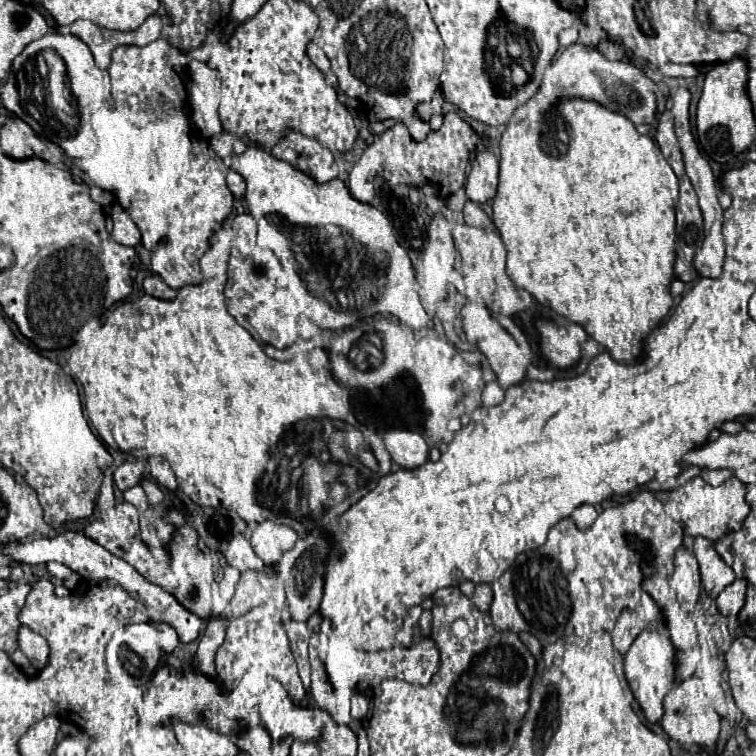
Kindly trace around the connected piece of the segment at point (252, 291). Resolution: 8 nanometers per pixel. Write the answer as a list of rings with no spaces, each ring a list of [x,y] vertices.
[[[237,214],[231,224],[231,256],[227,300],[229,314],[257,340],[275,348],[287,348],[299,336],[301,308],[287,286],[287,274],[271,250],[255,244],[257,220],[251,214]]]

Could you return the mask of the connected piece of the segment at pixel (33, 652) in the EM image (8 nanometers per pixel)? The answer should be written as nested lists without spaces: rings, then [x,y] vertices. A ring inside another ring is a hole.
[[[21,626],[21,628],[19,628],[17,642],[19,642],[19,650],[31,660],[33,668],[41,670],[41,668],[47,664],[49,646],[47,646],[45,638],[41,638],[37,632],[29,630],[27,626]]]

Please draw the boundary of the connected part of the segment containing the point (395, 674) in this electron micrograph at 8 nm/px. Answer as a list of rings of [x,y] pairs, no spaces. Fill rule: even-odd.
[[[401,628],[397,630],[397,638],[395,644],[389,650],[375,650],[375,652],[367,652],[365,662],[371,664],[373,662],[373,688],[377,688],[379,682],[387,680],[387,678],[397,678],[397,680],[405,680],[409,684],[429,684],[429,680],[433,678],[433,674],[439,668],[439,652],[435,646],[435,640],[431,636],[425,636],[419,632],[419,628],[413,628],[413,640],[411,646],[403,646],[399,642],[399,634]],[[377,668],[381,668],[381,672],[377,672]]]

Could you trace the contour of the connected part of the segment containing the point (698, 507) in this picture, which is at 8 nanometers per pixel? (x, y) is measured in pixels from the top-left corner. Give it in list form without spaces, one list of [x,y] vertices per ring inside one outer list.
[[[697,476],[687,483],[685,492],[687,507],[684,508],[688,508],[689,517],[684,520],[684,529],[691,536],[703,536],[711,542],[717,542],[717,539],[727,536],[729,532],[735,532],[749,514],[749,506],[745,502],[747,486],[735,476],[717,487],[709,485],[709,482]]]

